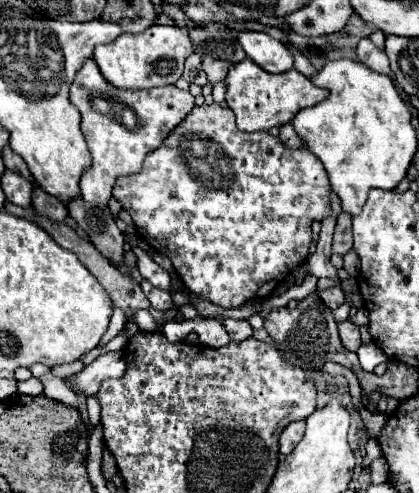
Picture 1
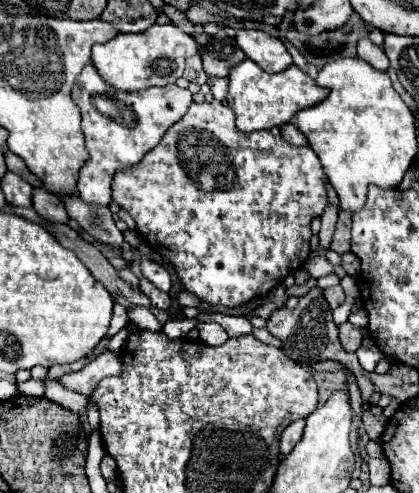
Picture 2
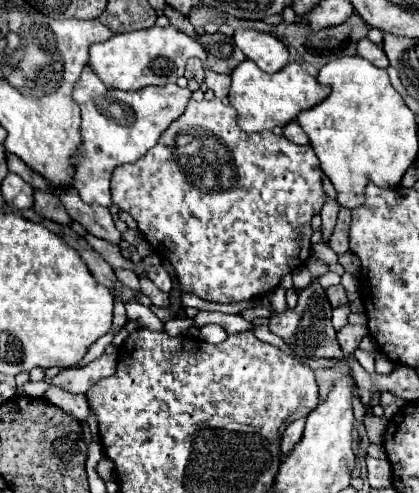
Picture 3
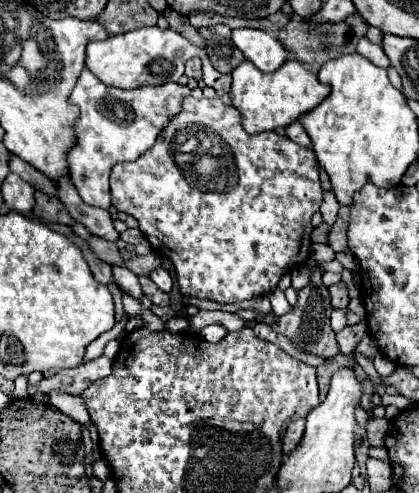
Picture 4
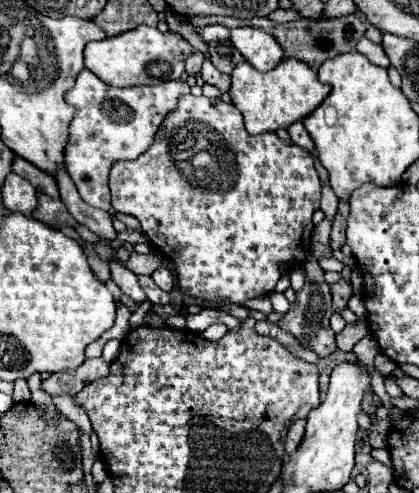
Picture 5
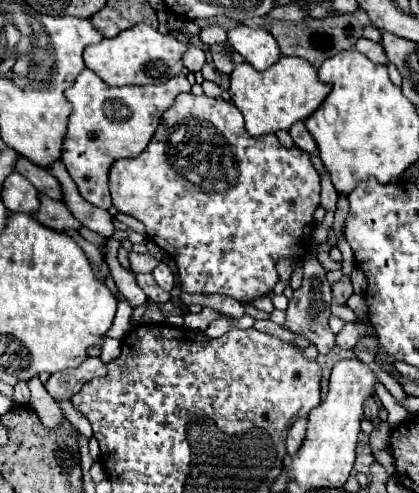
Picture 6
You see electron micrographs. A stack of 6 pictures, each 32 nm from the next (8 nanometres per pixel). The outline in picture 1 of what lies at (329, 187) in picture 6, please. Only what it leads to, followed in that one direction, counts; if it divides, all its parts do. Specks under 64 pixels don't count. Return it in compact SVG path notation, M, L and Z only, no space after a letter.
M330 212L324 220L322 220L322 230L320 230L320 238L318 238L318 246L316 246L316 252L308 258L306 262L306 268L312 276L316 278L334 278L336 282L338 276L336 276L336 268L330 264L330 254L332 254L332 234L334 234L334 226L336 226L336 214Z

